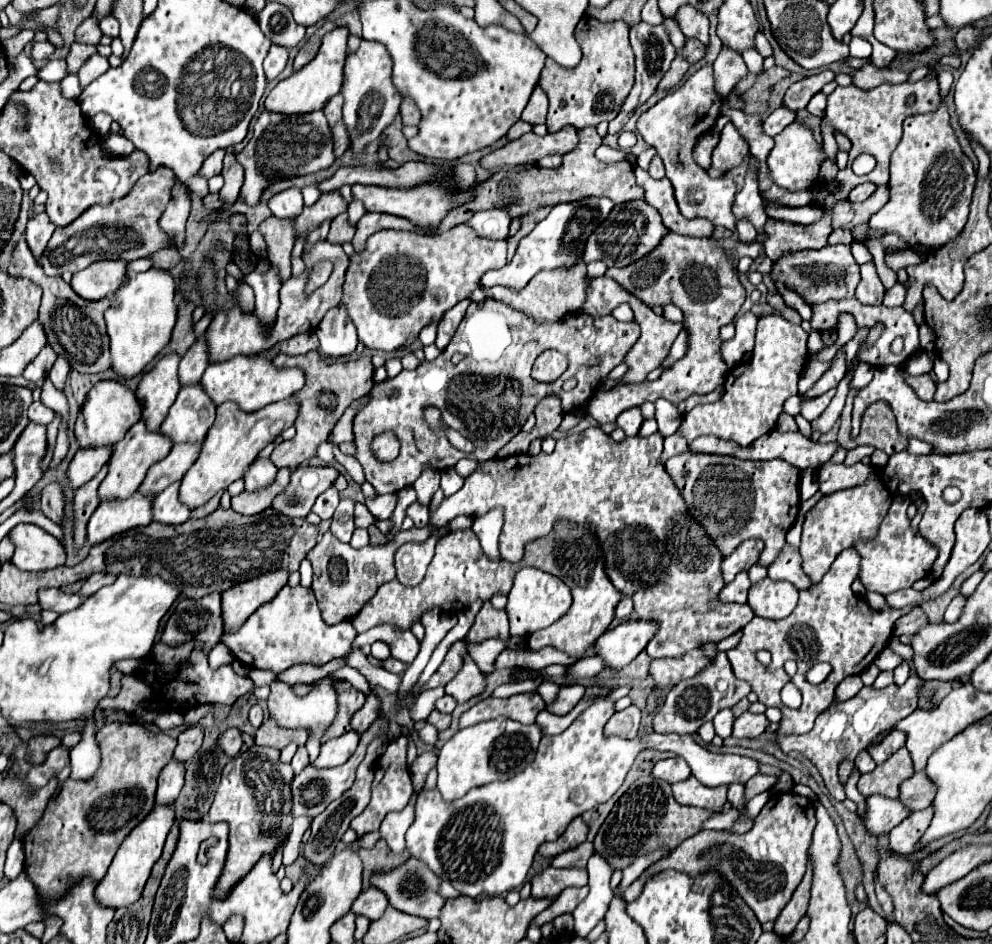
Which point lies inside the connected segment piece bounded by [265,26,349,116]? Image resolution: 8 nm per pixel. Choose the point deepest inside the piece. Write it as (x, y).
(311, 88)

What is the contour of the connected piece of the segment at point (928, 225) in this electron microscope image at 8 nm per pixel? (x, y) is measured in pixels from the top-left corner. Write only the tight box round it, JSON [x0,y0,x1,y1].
[869,102,975,254]

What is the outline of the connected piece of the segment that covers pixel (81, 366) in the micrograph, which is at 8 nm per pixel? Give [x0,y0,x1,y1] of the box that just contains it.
[9,240,111,374]

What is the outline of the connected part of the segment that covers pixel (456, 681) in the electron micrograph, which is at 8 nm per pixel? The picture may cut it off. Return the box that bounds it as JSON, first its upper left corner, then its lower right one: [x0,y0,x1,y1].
[445,658,485,702]

